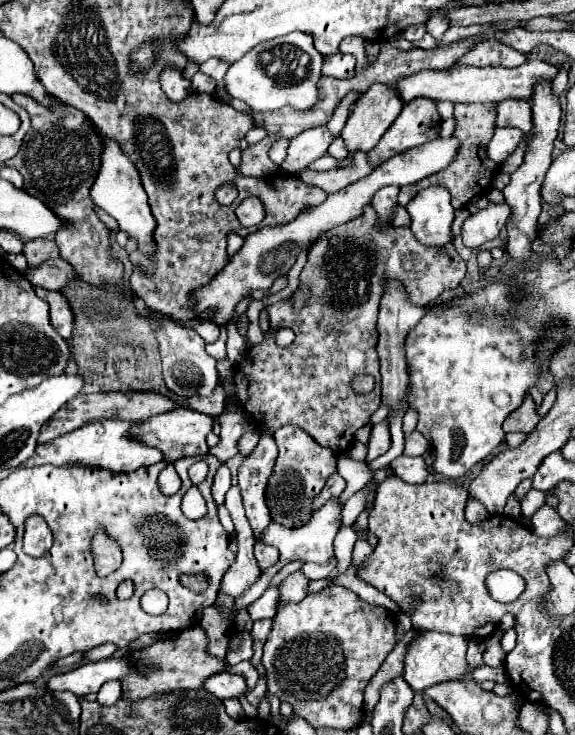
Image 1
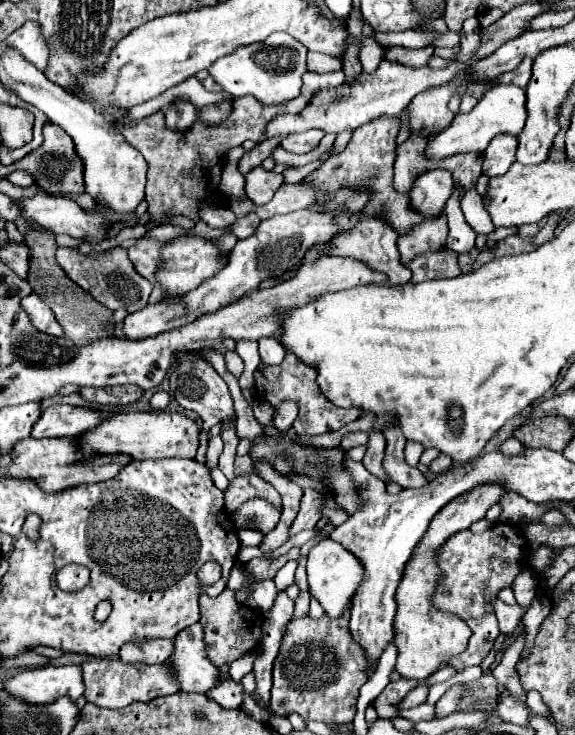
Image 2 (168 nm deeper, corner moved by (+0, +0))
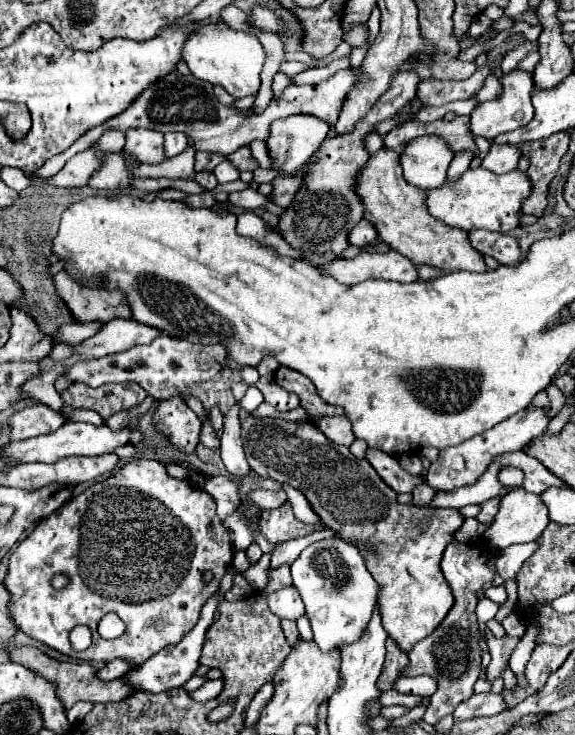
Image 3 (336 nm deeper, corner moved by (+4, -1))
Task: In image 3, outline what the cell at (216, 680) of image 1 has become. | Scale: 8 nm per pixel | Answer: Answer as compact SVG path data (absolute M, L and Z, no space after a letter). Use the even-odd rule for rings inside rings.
M226 573L224 579L222 579L222 587L220 591L216 593L216 597L210 597L208 603L204 605L204 611L202 611L202 617L200 621L196 623L196 627L184 635L184 639L178 643L178 645L170 645L166 649L162 649L160 653L156 653L154 657L150 657L144 665L132 669L130 673L126 673L122 679L128 681L132 685L132 689L138 689L138 691L146 691L146 693L162 693L166 689L172 689L172 687L182 687L184 681L188 681L188 677L194 675L194 671L198 669L198 659L200 659L200 651L202 651L202 643L204 643L204 633L206 629L212 625L212 617L214 617L214 611L216 611L216 605L220 601L220 597L232 587L232 577Z

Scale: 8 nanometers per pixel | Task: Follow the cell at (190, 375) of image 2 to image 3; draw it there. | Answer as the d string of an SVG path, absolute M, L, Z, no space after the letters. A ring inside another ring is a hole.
M234 405L226 415L224 415L224 435L220 437L222 445L222 461L228 469L230 475L244 479L250 473L250 465L246 461L246 453L242 449L242 439L240 439L240 419L238 419L238 407Z

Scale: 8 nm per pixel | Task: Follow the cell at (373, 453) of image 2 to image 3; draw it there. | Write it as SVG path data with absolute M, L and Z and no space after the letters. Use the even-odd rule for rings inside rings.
M368 449L366 453L366 459L370 461L370 465L378 471L378 475L384 479L384 483L388 487L392 487L396 493L412 493L412 489L416 485L420 485L422 477L416 477L416 475L410 475L406 473L398 459L392 457L392 455L386 455L384 451L378 451L378 449Z

